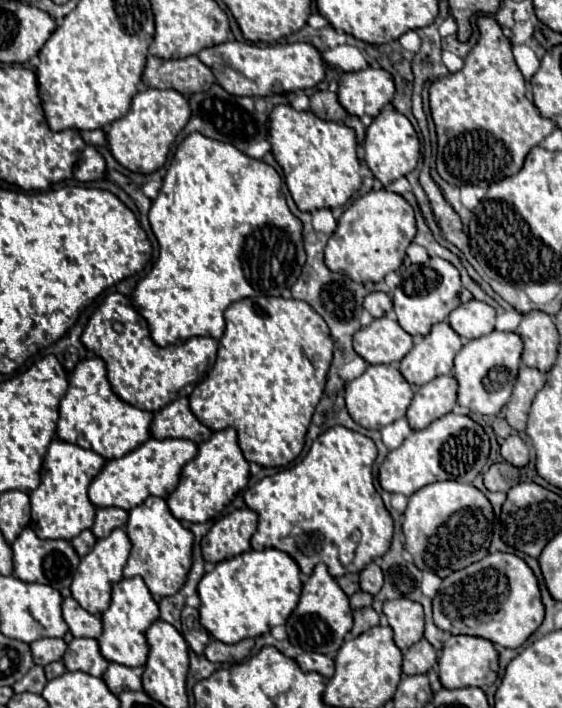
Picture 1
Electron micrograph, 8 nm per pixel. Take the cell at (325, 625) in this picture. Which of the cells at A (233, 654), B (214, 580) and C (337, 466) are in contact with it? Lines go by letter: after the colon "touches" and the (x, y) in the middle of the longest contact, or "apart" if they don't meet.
A: apart
B: touches (297, 602)
C: touches (326, 568)

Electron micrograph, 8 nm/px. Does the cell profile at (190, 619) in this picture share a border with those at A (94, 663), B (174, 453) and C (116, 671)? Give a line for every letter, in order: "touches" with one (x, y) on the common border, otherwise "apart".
A: apart
B: apart
C: apart

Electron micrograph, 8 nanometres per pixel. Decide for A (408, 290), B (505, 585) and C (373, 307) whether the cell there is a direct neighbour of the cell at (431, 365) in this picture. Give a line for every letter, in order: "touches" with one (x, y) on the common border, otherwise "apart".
A: touches (431, 328)
B: apart
C: apart

